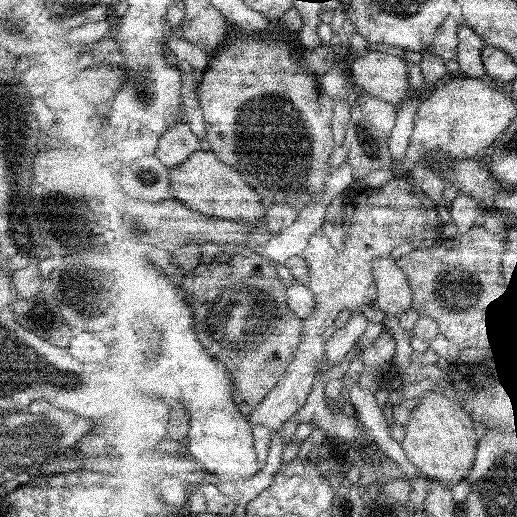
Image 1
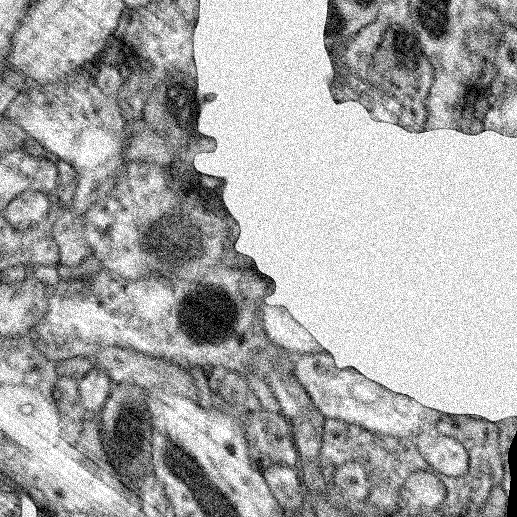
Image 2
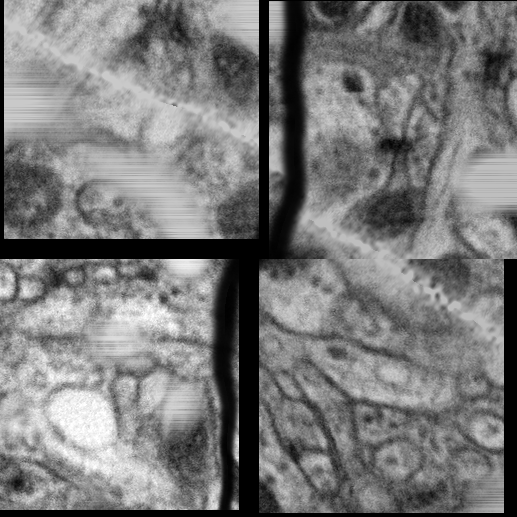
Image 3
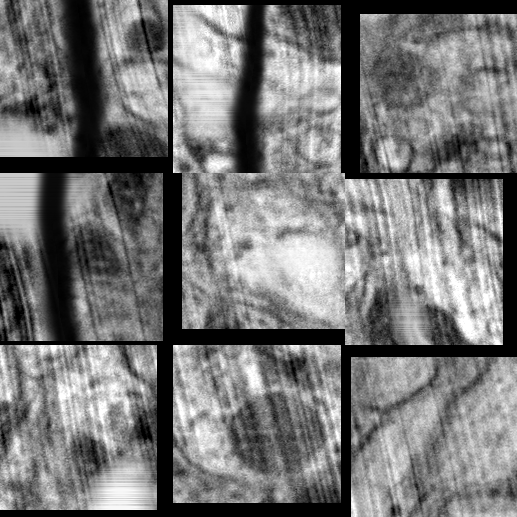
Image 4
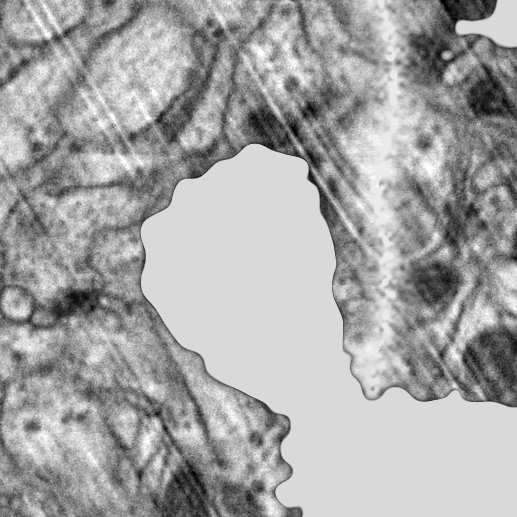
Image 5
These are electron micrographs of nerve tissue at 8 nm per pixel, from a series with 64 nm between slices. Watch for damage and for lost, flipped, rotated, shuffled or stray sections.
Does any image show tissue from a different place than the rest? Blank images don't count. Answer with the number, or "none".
1

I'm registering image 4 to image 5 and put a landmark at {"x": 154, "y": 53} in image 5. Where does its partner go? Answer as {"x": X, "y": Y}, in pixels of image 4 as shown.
{"x": 506, "y": 409}

